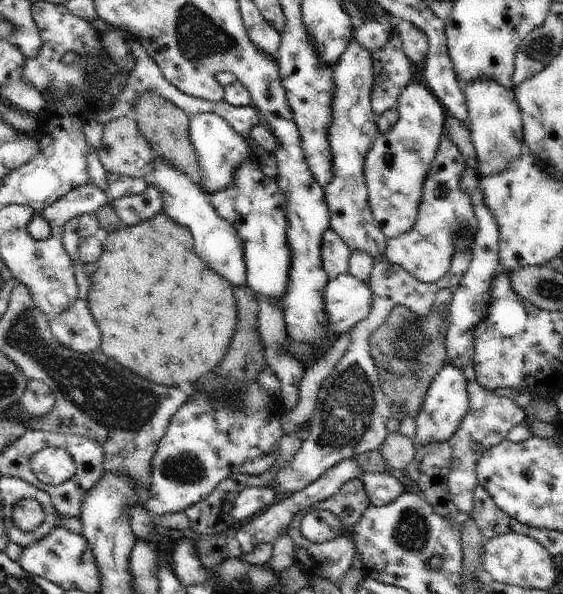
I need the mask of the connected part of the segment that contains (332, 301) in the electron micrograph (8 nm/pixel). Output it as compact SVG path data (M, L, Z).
M345 272L329 280L324 289L328 328L339 338L369 315L372 292L368 283Z

